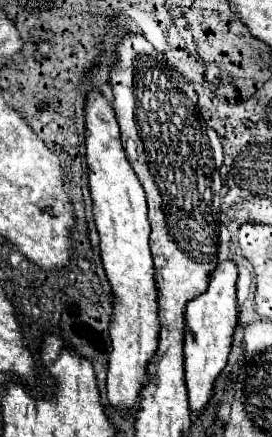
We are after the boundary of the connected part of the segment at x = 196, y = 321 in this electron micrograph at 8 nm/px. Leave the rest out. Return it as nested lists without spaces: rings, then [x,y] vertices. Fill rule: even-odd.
[[[232,261],[220,263],[212,275],[206,293],[198,295],[186,307],[186,337],[184,337],[184,357],[186,357],[186,385],[190,397],[190,411],[200,415],[210,399],[214,397],[214,383],[222,369],[232,345],[232,333],[236,327],[236,279],[238,269]]]

